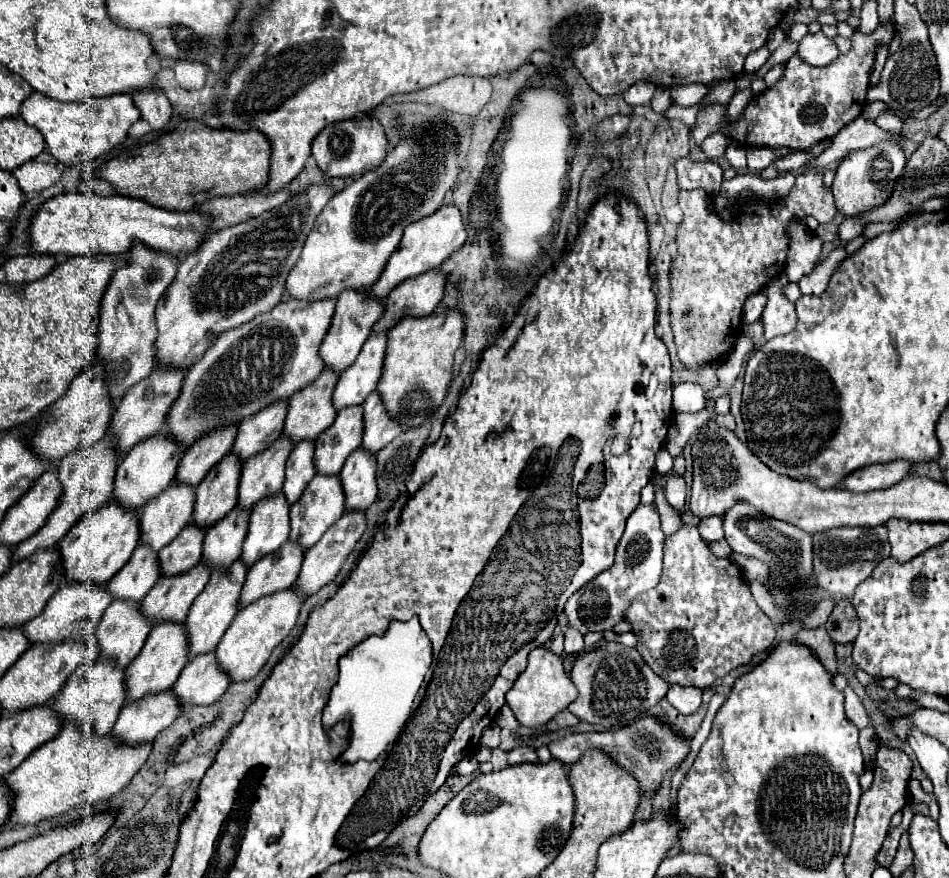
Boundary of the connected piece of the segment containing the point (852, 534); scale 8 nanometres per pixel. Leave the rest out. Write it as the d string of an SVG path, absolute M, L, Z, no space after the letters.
M886 524L880 526L838 526L814 536L814 570L816 582L834 598L852 598L856 586L864 582L872 570L890 556Z

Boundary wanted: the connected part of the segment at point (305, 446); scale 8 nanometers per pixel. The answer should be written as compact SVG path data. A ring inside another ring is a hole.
M300 442L300 446L294 446L286 462L286 482L282 490L290 504L294 504L300 498L300 494L316 474L312 466L312 446L314 442Z

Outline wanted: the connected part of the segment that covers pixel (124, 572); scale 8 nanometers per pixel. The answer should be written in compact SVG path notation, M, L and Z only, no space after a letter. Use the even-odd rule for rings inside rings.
M136 546L130 560L112 576L108 592L114 598L134 598L140 602L144 594L156 584L160 570L156 570L156 554L148 546Z

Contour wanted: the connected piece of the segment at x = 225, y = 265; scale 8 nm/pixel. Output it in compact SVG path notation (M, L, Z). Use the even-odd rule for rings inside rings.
M310 186L276 210L210 232L200 252L188 254L188 258L182 260L174 282L156 306L158 362L188 368L204 354L212 338L272 310L282 298L288 272L300 258L306 234L312 230L316 216L332 194L332 186Z

